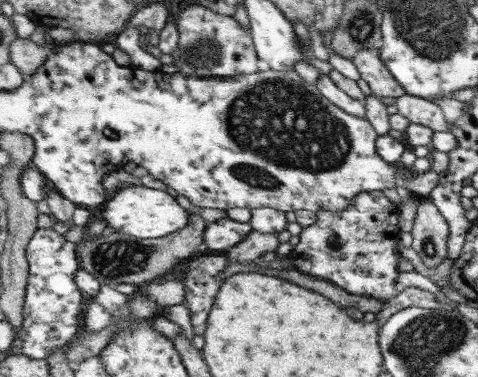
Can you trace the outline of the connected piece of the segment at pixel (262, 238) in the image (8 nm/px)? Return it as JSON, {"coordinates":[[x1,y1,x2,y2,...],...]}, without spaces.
{"coordinates":[[253,229,239,245,228,249,224,254,230,261,252,262,262,258,266,252,274,252,278,244,278,235]]}

